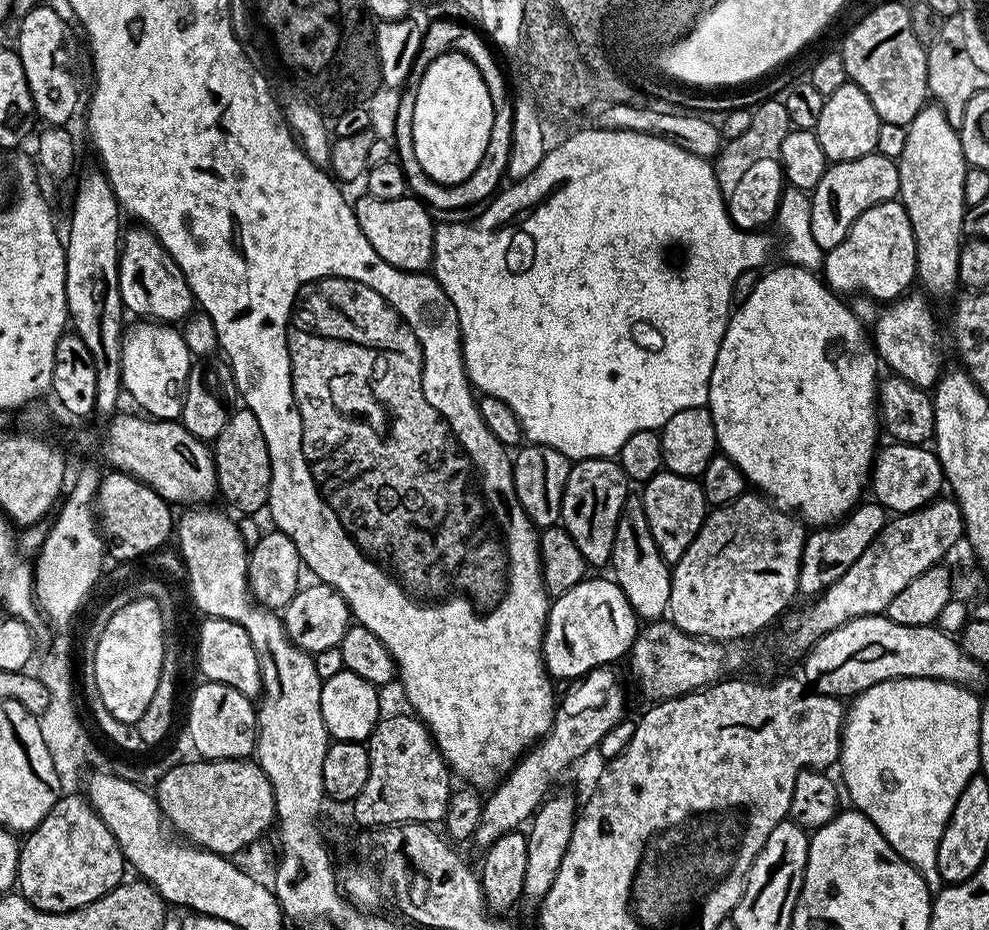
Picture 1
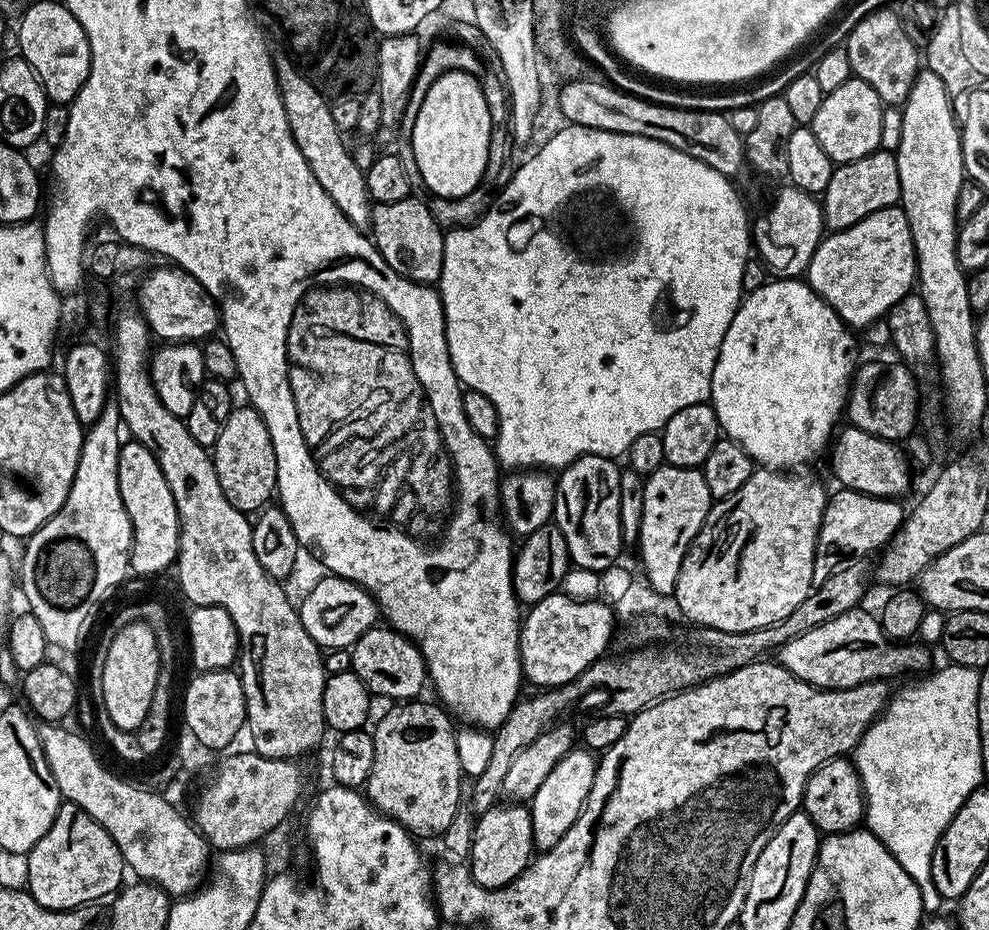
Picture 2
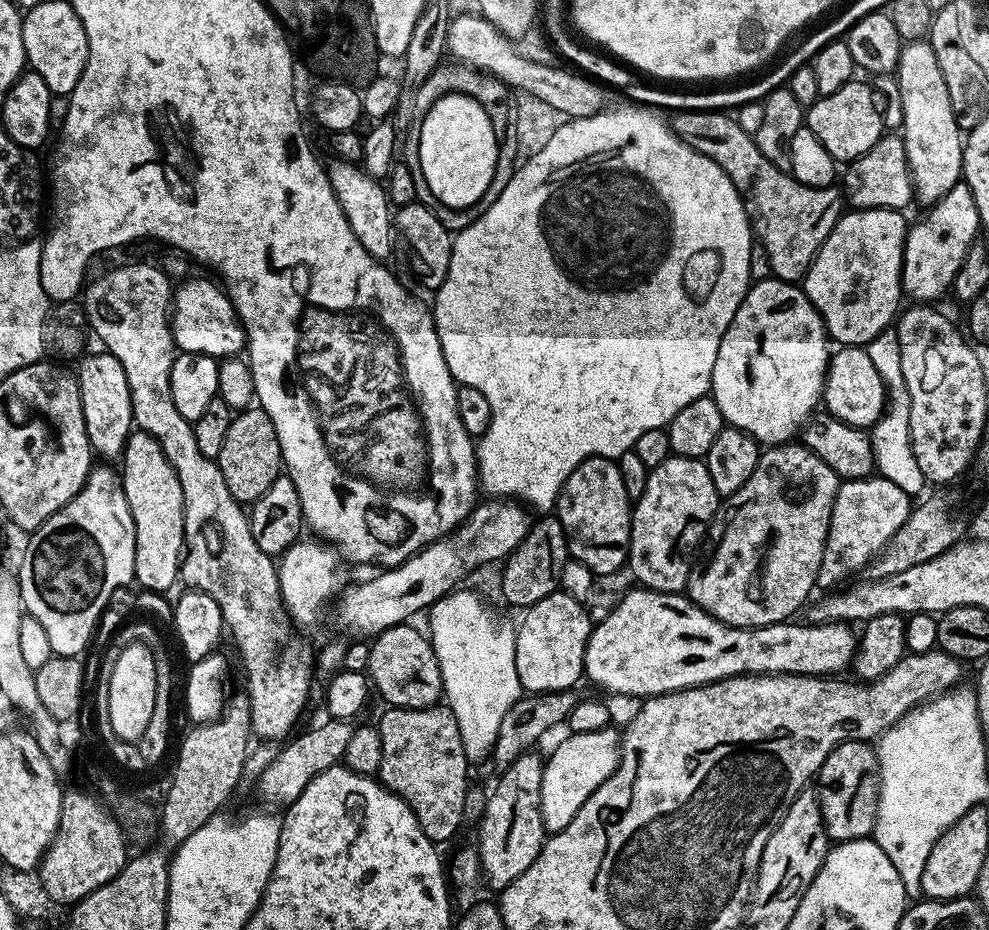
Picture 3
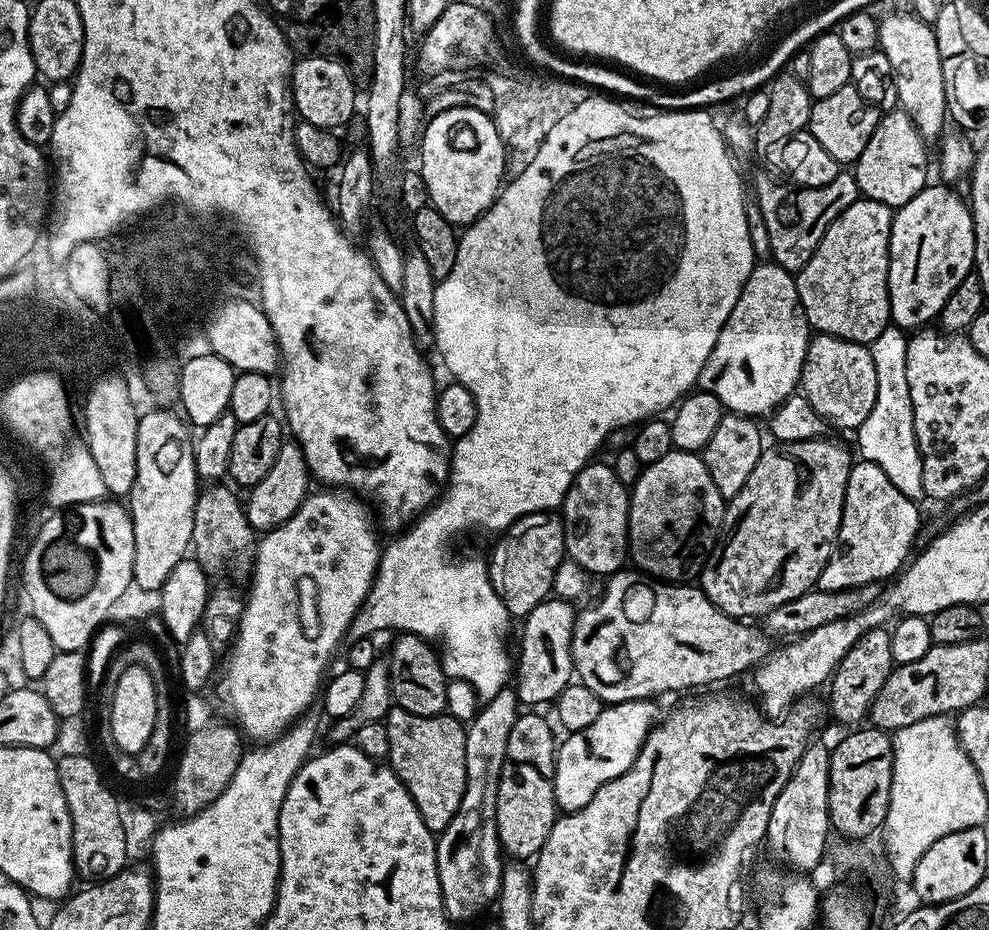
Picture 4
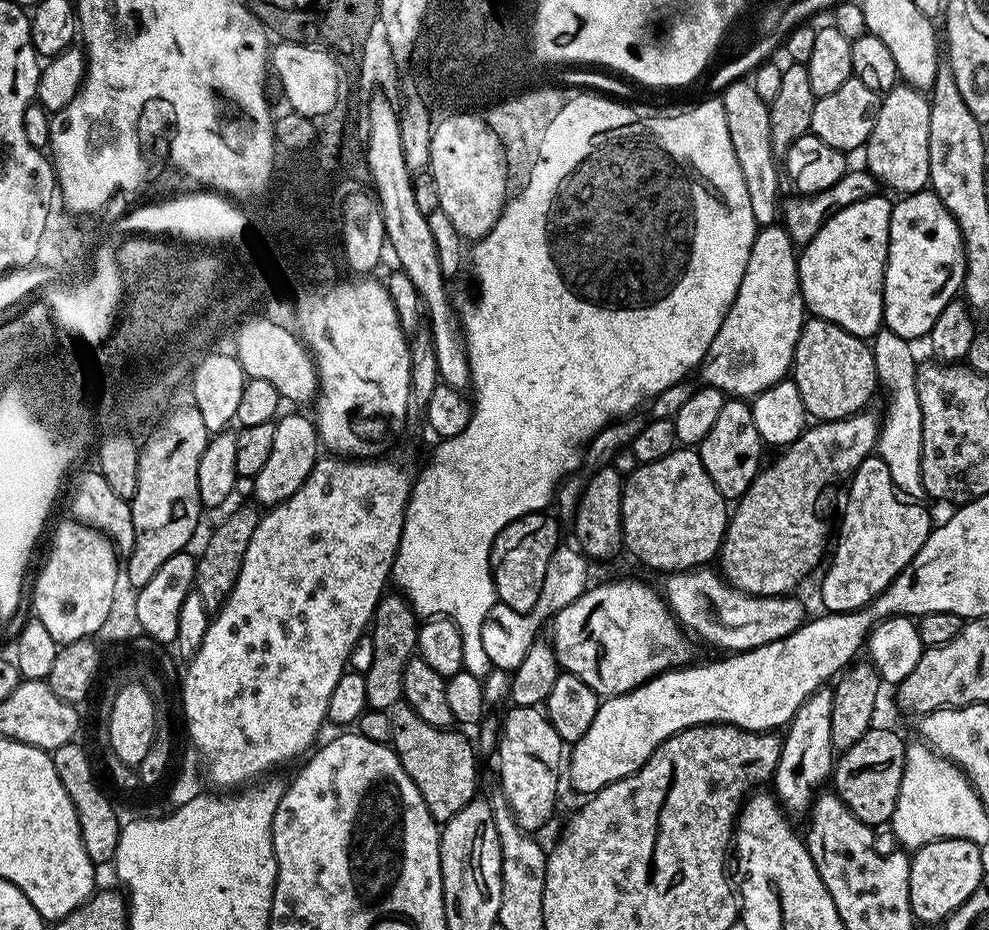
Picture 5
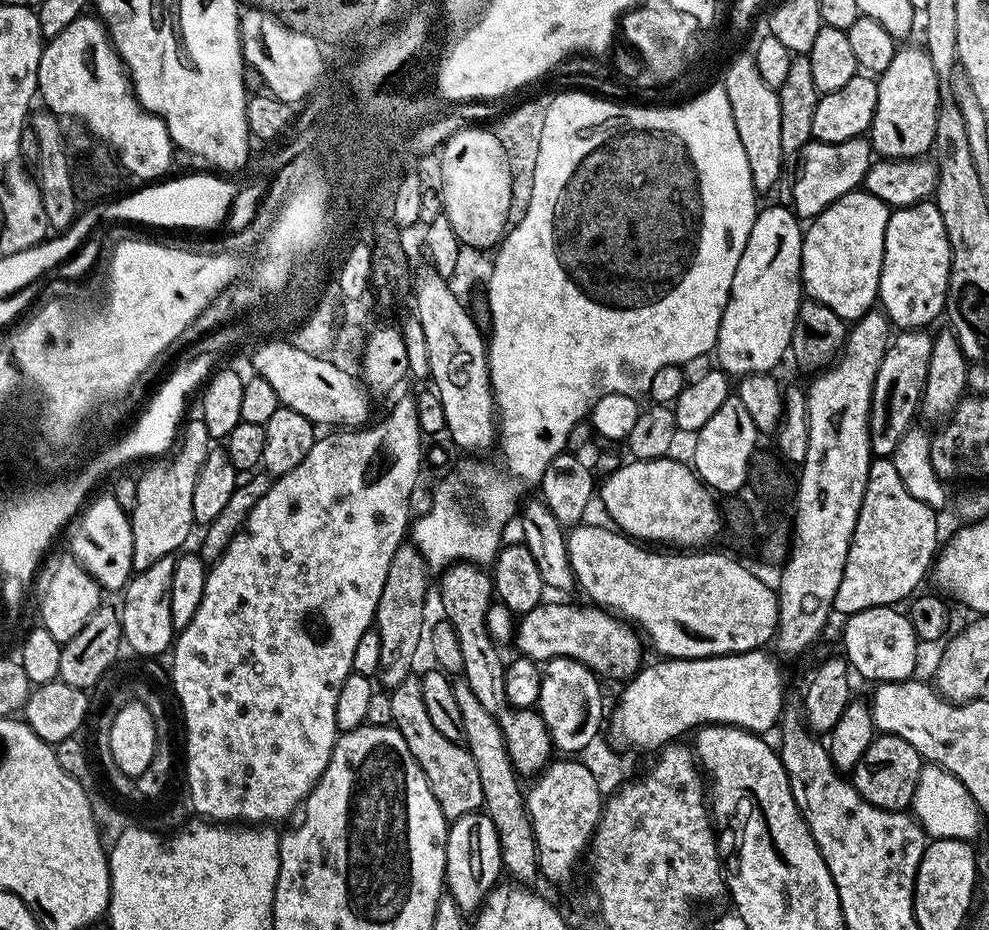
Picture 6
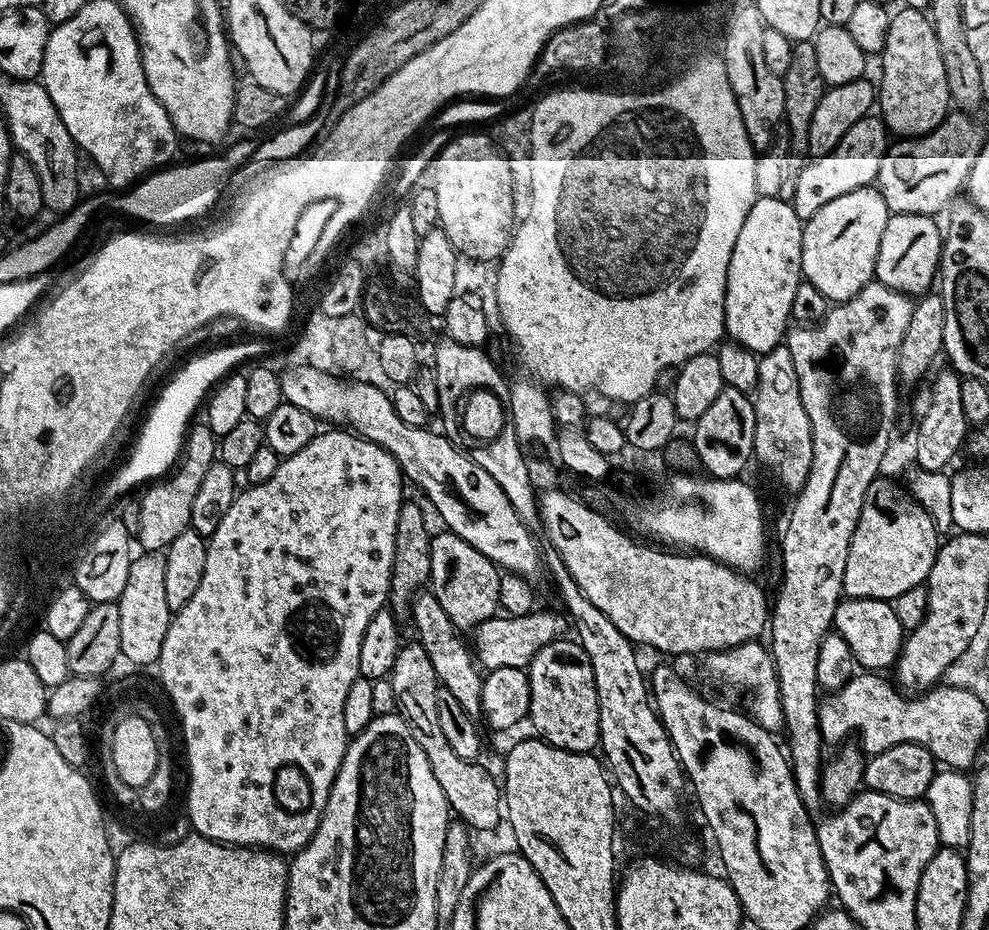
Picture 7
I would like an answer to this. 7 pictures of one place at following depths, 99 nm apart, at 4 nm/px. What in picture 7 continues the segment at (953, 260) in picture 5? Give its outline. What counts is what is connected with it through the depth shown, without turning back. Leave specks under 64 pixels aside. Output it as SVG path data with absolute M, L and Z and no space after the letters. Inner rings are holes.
M898 213L889 215L882 230L878 258L875 262L875 279L888 289L894 289L913 298L920 298L937 283L940 271L942 228L931 215Z

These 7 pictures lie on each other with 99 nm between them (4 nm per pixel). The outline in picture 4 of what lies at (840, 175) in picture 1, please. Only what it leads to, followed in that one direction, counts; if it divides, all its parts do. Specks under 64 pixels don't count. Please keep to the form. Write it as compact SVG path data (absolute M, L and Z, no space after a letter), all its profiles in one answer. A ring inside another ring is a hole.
M888 110L883 113L874 130L870 134L870 142L866 142L866 150L856 159L854 165L854 175L858 182L858 190L865 200L882 202L887 208L893 210L906 206L914 194L918 194L929 183L928 177L928 148L925 137L914 126L914 122L903 110Z

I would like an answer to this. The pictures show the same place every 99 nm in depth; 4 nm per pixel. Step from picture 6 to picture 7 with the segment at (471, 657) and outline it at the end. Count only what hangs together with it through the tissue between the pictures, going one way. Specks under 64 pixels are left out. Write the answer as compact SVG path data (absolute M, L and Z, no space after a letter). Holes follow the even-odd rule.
M447 530L437 531L430 546L430 585L431 594L438 600L447 617L459 630L474 630L491 616L497 615L500 608L501 569L494 561L486 558L470 542L458 538L458 534Z

